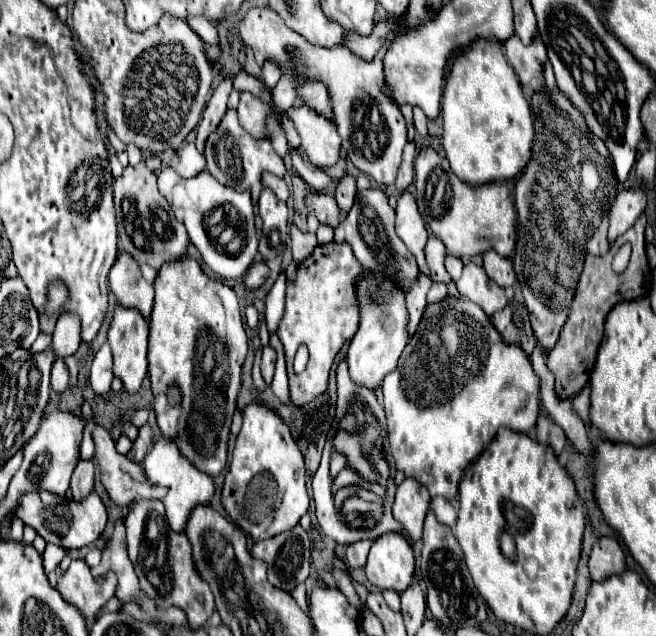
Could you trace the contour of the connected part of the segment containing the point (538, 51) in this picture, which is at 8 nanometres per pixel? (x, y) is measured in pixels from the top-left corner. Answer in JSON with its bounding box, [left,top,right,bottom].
[502,35,548,89]

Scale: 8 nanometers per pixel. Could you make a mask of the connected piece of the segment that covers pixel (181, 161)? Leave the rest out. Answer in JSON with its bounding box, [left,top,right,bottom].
[172,143,206,179]

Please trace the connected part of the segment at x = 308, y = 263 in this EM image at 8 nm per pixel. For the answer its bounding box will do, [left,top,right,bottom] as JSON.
[278,241,362,405]

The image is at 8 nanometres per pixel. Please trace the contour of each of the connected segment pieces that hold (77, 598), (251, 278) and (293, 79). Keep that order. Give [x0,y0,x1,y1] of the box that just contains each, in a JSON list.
[[56,559,116,617],[244,263,270,289],[238,7,408,185]]

